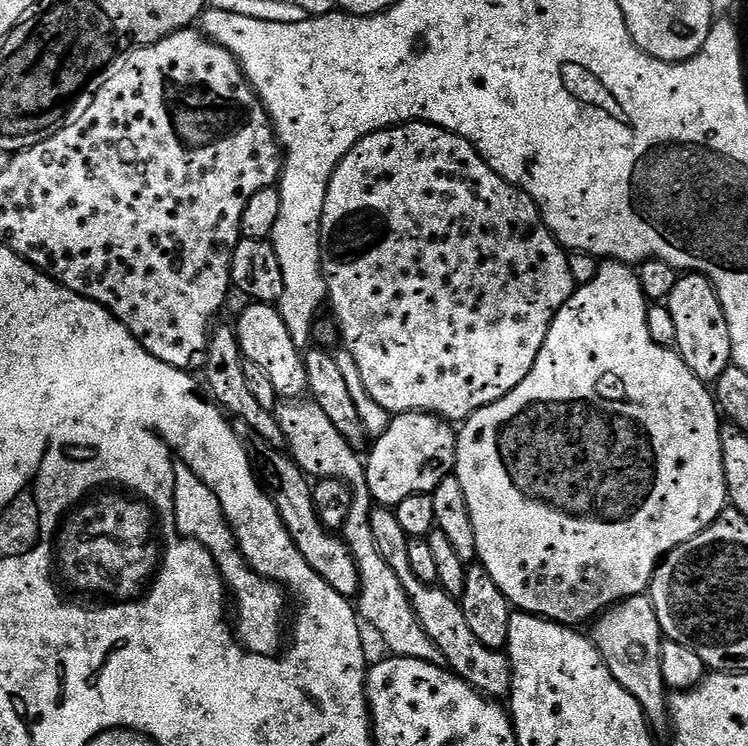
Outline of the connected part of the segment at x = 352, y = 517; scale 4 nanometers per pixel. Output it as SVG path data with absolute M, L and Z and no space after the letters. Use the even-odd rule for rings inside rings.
M285 401L277 407L274 415L278 426L282 428L282 434L285 435L289 455L309 477L318 480L336 478L347 482L352 489L353 502L350 514L340 532L348 549L354 554L359 570L360 595L356 602L359 617L380 632L389 653L400 657L418 658L420 661L445 667L442 652L434 642L430 642L429 635L422 630L401 579L378 552L374 530L370 525L374 501L369 492L367 467L361 455L353 450L346 442L346 438L331 425L330 418L327 418L326 413L315 404L315 401Z

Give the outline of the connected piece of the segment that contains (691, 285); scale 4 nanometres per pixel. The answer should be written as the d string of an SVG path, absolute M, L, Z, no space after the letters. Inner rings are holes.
M681 275L678 286L674 286L674 291L668 295L666 307L670 310L670 318L674 318L674 327L678 329L675 351L680 353L686 366L690 366L690 370L699 380L715 382L722 370L726 370L732 364L732 335L730 326L726 326L726 314L722 310L722 302L718 298L715 286L708 281L707 276Z

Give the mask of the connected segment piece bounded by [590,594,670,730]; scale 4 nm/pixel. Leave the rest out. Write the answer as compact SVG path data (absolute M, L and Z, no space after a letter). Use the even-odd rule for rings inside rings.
M641 594L621 600L607 609L591 628L591 639L602 654L606 666L610 666L610 674L618 678L620 685L634 694L634 698L638 698L653 729L660 730L663 724L665 727L670 720L670 692L664 685L660 661L662 633L651 599Z

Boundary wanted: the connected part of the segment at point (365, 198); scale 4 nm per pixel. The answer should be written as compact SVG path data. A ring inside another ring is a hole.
M413 122L397 124L381 132L370 134L358 141L342 158L328 183L324 213L320 223L320 264L324 267L324 280L328 283L327 303L336 315L338 336L344 339L343 351L348 352L362 374L366 394L390 414L401 412L431 412L449 422L463 422L478 410L498 402L534 366L542 342L562 306L572 297L574 285L568 252L552 236L552 231L540 217L540 208L521 188L503 180L478 154L470 141L458 134L447 132L436 124Z

